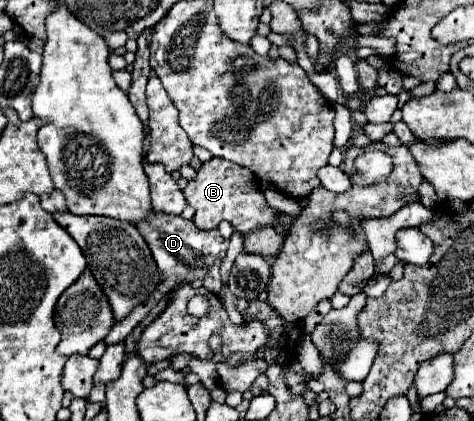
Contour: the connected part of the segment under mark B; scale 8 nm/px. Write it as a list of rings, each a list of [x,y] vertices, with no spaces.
[[[211,158],[209,162],[201,164],[195,180],[191,180],[183,192],[187,202],[197,210],[193,222],[200,230],[216,229],[220,222],[226,220],[231,222],[233,228],[239,228],[239,232],[249,234],[257,228],[273,226],[279,216],[279,212],[267,206],[267,200],[263,198],[263,192],[255,174],[223,158]]]

